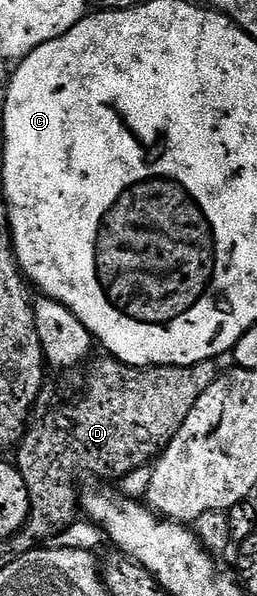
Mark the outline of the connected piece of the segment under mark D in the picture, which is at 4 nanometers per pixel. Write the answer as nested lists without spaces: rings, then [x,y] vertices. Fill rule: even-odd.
[[[110,355],[102,356],[96,356],[86,366],[83,394],[76,401],[62,401],[57,394],[47,391],[39,394],[31,410],[27,433],[17,446],[17,468],[31,490],[31,515],[19,534],[35,537],[35,542],[40,546],[47,541],[47,537],[61,532],[74,519],[71,492],[75,489],[75,477],[121,479],[134,469],[142,469],[154,462],[167,448],[167,444],[175,439],[177,431],[181,431],[185,419],[189,419],[193,403],[201,399],[203,392],[217,380],[221,372],[215,361],[202,361],[196,365],[126,365]]]

